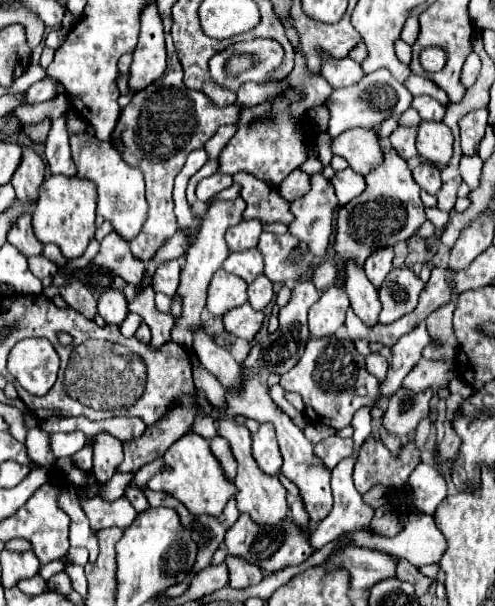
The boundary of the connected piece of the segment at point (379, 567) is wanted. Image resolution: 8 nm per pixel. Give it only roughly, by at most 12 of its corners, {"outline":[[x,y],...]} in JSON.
{"outline":[[363,547],[337,551],[325,567],[345,569],[351,589],[395,577],[389,553]]}

